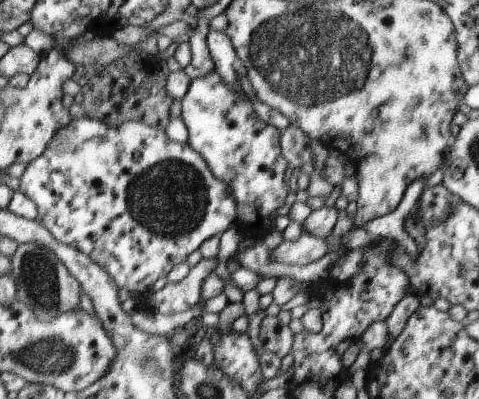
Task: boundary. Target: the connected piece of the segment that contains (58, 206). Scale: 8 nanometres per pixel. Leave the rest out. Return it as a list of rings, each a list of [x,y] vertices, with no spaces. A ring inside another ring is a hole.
[[[82,116],[78,119],[70,119],[65,126],[61,126],[55,131],[45,150],[25,165],[25,170],[18,179],[18,191],[33,202],[39,224],[49,232],[53,240],[77,248],[78,251],[89,256],[97,266],[100,266],[114,280],[118,289],[125,288],[131,293],[137,292],[138,296],[150,290],[158,278],[166,277],[173,266],[184,262],[189,254],[198,249],[201,242],[213,236],[220,236],[234,226],[236,221],[235,204],[228,192],[228,187],[209,173],[201,156],[198,156],[198,153],[186,143],[171,142],[166,137],[164,130],[157,130],[157,128],[149,127],[139,121],[125,121],[115,128],[111,128],[103,121],[94,118]]]

